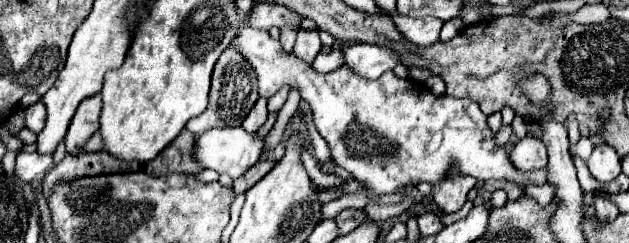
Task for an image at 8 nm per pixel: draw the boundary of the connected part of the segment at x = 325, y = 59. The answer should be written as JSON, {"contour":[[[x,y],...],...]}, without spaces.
{"contour":[[[336,44],[334,50],[328,52],[328,54],[318,52],[318,56],[316,56],[314,64],[312,64],[312,68],[318,70],[320,74],[326,74],[326,72],[336,70],[336,68],[340,68],[340,66],[342,66],[342,46],[340,46],[340,44]]]}

